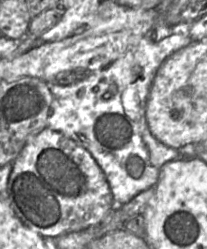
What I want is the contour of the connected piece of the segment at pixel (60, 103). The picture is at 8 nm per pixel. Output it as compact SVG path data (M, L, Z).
M188 31L172 33L159 42L150 40L148 32L119 59L105 68L90 73L85 79L69 86L50 84L53 102L47 127L64 134L90 152L107 178L115 206L125 204L140 192L155 187L162 166L181 157L180 149L168 147L152 135L146 120L146 106L159 67L170 55L191 42Z

